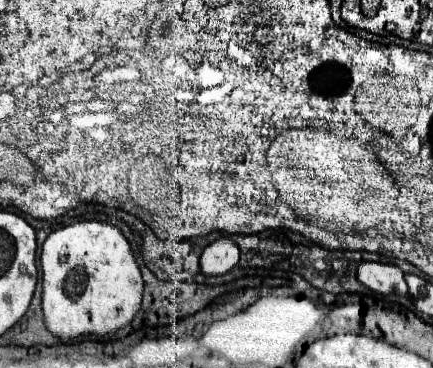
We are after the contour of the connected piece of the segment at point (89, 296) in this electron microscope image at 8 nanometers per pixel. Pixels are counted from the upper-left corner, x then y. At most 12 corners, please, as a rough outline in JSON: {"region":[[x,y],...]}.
{"region":[[84,220],[42,246],[42,310],[60,338],[130,324],[130,242]]}

